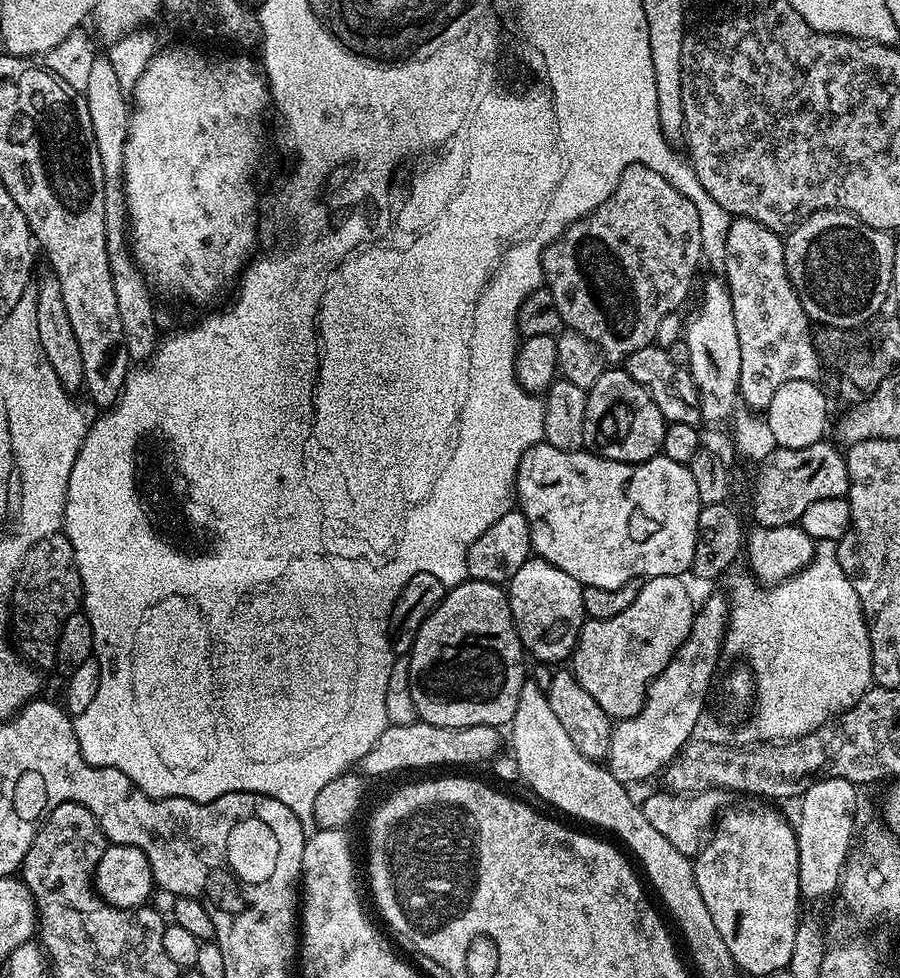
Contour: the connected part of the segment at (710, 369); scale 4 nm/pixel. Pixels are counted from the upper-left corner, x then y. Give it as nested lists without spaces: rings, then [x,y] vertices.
[[[723,279],[705,282],[700,301],[688,316],[682,338],[688,347],[687,369],[700,393],[700,420],[708,424],[727,421],[738,407],[742,350],[738,346],[738,330],[734,327],[734,306]]]

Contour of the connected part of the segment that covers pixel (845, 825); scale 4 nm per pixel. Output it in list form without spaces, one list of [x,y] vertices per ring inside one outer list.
[[[848,779],[816,780],[800,797],[800,814],[796,817],[796,837],[799,844],[799,886],[808,901],[834,893],[841,885],[848,853],[856,836],[857,785]]]

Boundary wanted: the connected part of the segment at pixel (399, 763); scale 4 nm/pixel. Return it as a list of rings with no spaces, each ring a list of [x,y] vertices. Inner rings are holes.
[[[423,722],[410,726],[393,724],[365,754],[362,761],[365,772],[363,775],[388,776],[391,772],[408,772],[411,768],[440,768],[443,764],[480,764],[483,760],[488,762],[501,751],[500,732],[499,727],[490,726],[443,728]]]

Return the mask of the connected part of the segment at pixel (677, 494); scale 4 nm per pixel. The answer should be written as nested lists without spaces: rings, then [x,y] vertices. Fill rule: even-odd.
[[[541,442],[534,445],[530,450],[526,450],[526,454],[518,466],[514,500],[518,505],[518,511],[524,515],[530,526],[530,542],[533,553],[539,559],[558,566],[558,570],[566,570],[566,574],[570,574],[570,578],[574,578],[584,588],[598,586],[602,590],[614,590],[618,586],[631,584],[641,578],[654,576],[683,577],[691,569],[694,550],[696,549],[696,538],[700,531],[698,514],[702,505],[698,498],[698,486],[694,486],[694,478],[690,474],[687,464],[670,462],[670,458],[666,458],[662,454],[651,456],[649,460],[644,460],[640,464],[627,464],[626,462],[595,456],[593,452],[587,450],[567,452],[566,450],[558,450],[546,442]]]

